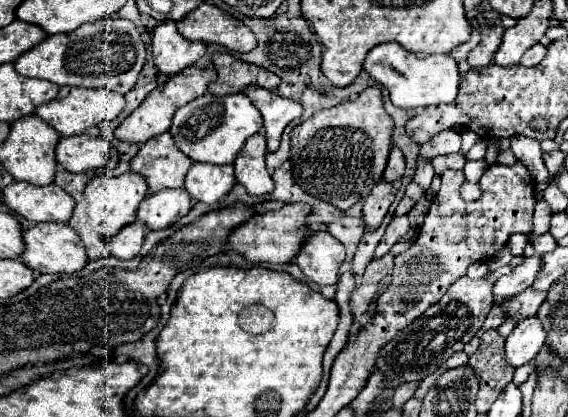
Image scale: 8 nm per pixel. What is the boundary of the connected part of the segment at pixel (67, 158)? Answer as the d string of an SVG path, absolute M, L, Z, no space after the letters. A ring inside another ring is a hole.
M62 137L56 145L58 163L70 173L84 173L88 169L114 169L118 163L118 153L106 143L104 137Z

